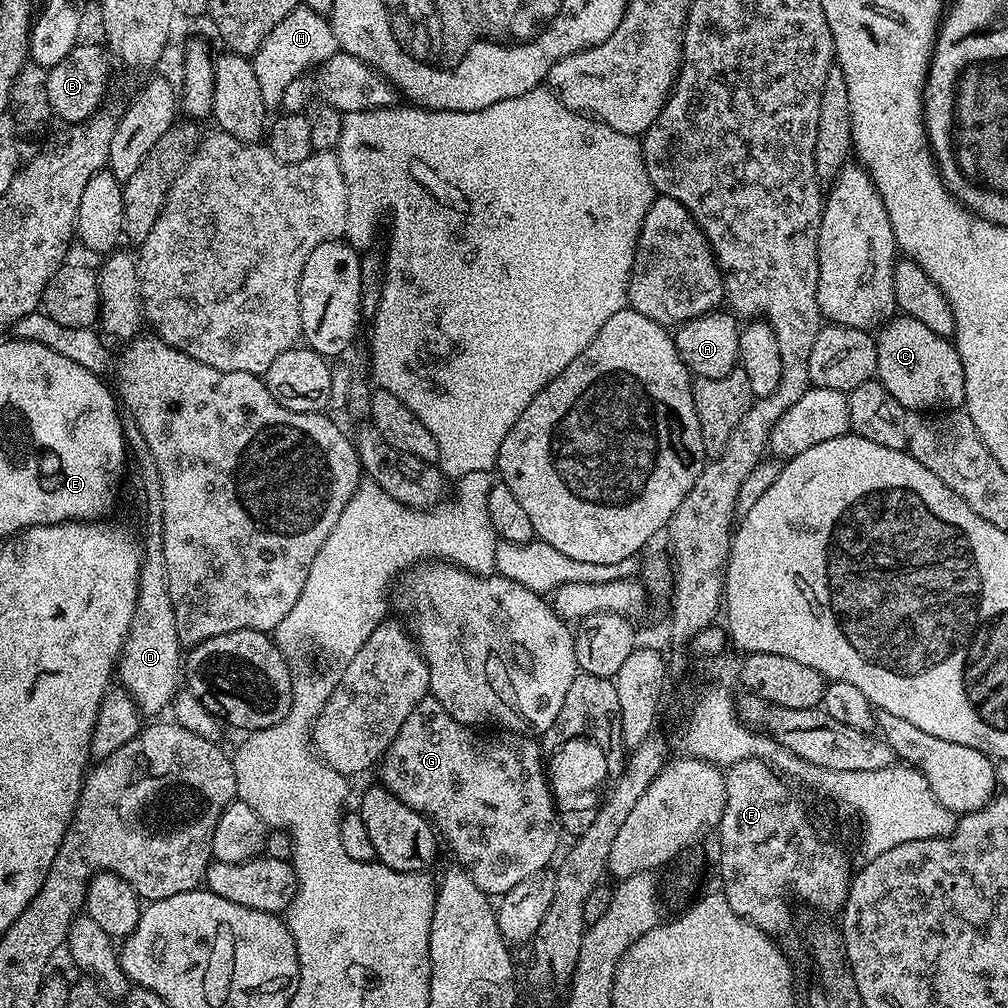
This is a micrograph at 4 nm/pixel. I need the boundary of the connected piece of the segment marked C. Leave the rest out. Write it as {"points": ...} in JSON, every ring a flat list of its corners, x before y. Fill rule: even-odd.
{"points":[[897,314,879,329,876,349,876,376,880,384,886,386,886,390,890,390,890,394,894,394,894,398,898,398,909,413,928,414,933,410,964,408,966,378,962,358,958,358,956,345,949,337,934,334,934,330,926,330,922,322]]}

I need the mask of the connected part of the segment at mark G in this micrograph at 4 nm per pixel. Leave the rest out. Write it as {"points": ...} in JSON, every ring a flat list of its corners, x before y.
{"points":[[431,694,425,696,423,700,418,702,418,706,414,706,414,710,410,710,410,718,406,718,406,722,402,722,402,730,398,730,394,742,384,751,384,759,378,765,378,773,380,772,379,783,383,787,390,789,399,800,406,802,406,806,410,806,415,812,424,813,425,817,434,825,437,833,443,839,444,836,448,839,448,844,452,847,453,854,460,859,457,860,459,867,469,872,472,876,472,881,480,889,488,893,489,897,499,898,505,892,509,892,514,886,518,886,518,882,522,882,522,878,530,878,530,874,538,874,538,870,549,867,553,863,554,857,561,851,561,817,558,815,558,809,553,800,552,787,549,784,546,760,542,755,541,745,537,741,535,744,532,741,535,739,531,735,522,732,496,730,493,731,496,732,493,736,479,736,476,732,479,731,475,727,458,722,450,714,446,714,446,706,442,706,442,702,438,702,435,696]]}

